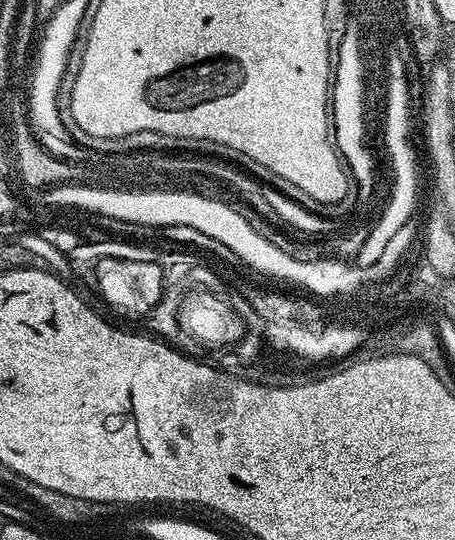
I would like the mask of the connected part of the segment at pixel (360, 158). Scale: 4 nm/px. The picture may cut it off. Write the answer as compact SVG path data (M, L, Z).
M349 28L341 36L341 45L335 48L335 67L331 72L331 135L334 145L357 189L358 197L365 198L373 192L373 160L365 145L365 60L361 51L361 33Z

